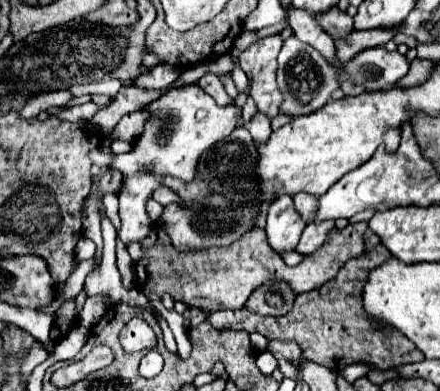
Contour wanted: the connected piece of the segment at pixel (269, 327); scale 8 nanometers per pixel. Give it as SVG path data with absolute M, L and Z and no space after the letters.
M378 244L372 250L348 260L344 268L326 282L324 286L310 290L306 294L298 294L294 300L294 308L286 316L258 316L246 310L220 310L208 316L208 322L216 330L234 328L234 330L248 330L258 332L268 340L292 340L296 342L308 360L314 360L320 366L326 366L334 372L344 370L348 364L366 362L378 370L388 370L392 366L400 366L406 362L420 362L424 360L422 352L398 330L382 326L376 330L372 326L372 318L362 308L362 286L370 268L376 268L386 260L386 248Z

